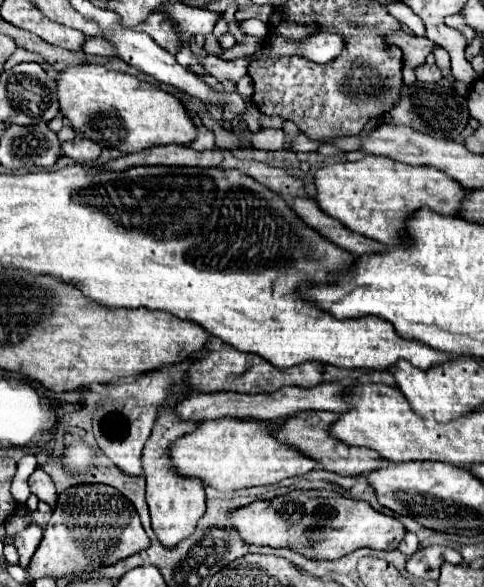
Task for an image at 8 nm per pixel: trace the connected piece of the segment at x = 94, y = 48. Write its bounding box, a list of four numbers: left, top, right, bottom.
[82,37,112,57]

